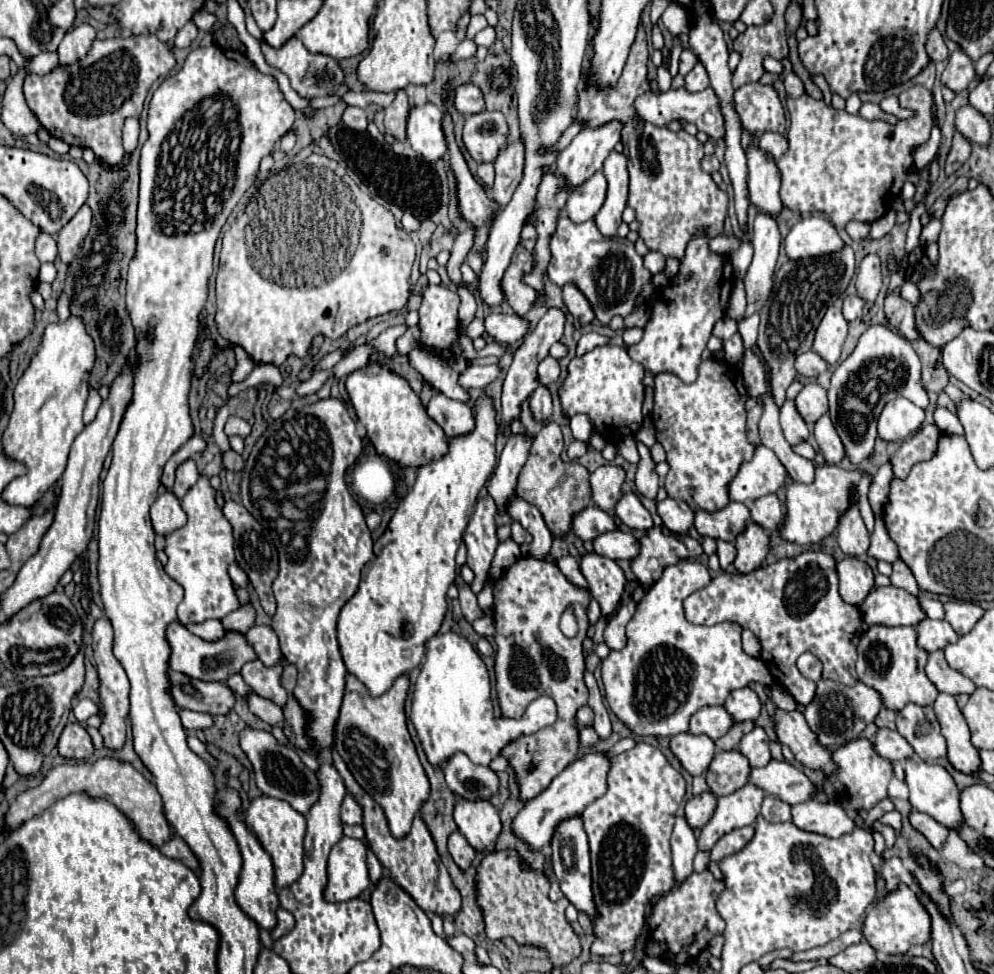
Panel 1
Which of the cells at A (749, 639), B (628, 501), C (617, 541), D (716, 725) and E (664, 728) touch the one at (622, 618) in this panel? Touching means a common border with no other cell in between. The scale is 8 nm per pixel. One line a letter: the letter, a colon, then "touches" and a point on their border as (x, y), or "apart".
A: apart
B: apart
C: apart
D: apart
E: touches (625, 631)

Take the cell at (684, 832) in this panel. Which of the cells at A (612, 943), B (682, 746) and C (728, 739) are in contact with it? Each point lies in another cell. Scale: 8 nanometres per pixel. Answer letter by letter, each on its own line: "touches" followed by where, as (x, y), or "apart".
A: touches (671, 852)
B: apart
C: apart

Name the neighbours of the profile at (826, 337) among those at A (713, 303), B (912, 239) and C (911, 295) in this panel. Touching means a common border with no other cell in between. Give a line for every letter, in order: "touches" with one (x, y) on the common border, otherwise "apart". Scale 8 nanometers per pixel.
A: apart
B: apart
C: apart

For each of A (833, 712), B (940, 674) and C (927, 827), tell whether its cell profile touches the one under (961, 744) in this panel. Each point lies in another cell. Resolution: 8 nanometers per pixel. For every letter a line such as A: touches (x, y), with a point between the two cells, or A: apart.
A: apart
B: touches (947, 693)
C: apart

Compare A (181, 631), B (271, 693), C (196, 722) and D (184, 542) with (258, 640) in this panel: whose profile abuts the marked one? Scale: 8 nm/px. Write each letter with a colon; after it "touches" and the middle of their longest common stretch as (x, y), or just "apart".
A: touches (251, 646)
B: touches (266, 665)
C: apart
D: apart

